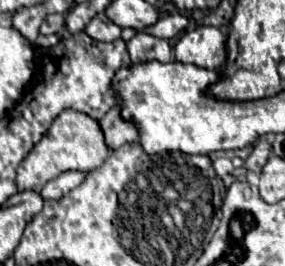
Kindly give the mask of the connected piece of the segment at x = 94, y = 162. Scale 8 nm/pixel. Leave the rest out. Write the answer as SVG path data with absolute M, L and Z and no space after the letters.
M66 109L54 119L54 123L44 133L44 137L34 145L34 149L20 163L18 179L16 179L18 191L24 191L24 189L40 191L48 181L56 179L60 173L70 169L94 171L104 163L106 157L108 157L108 147L104 143L104 135L100 131L98 121L74 109Z

